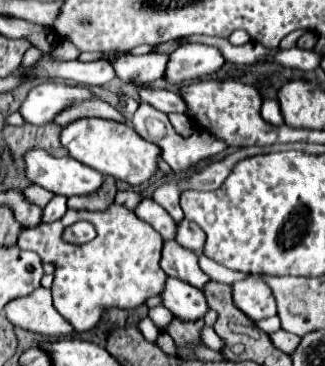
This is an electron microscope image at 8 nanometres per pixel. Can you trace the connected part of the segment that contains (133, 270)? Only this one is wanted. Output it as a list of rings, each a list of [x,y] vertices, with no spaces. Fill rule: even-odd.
[[[111,204],[105,212],[67,210],[57,222],[23,230],[17,242],[21,250],[33,250],[43,262],[55,264],[55,280],[51,286],[53,306],[77,332],[93,330],[109,308],[133,310],[145,304],[147,298],[159,296],[165,290],[167,276],[159,264],[163,244],[159,232],[117,204]],[[79,220],[91,222],[97,230],[97,238],[81,246],[63,242],[61,232]]]

